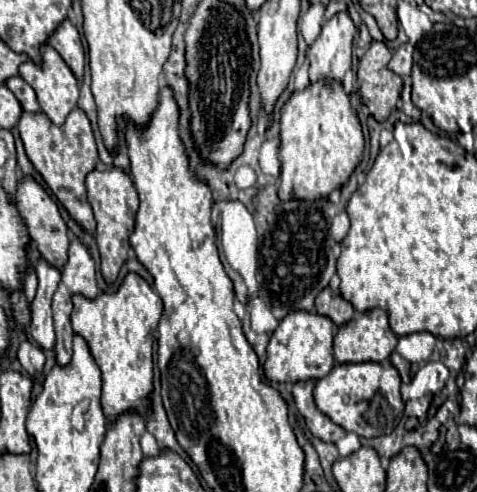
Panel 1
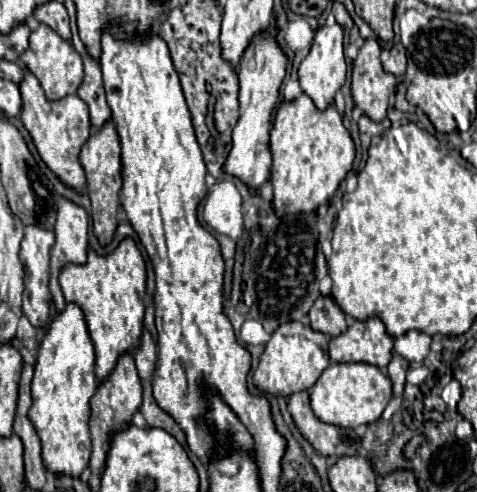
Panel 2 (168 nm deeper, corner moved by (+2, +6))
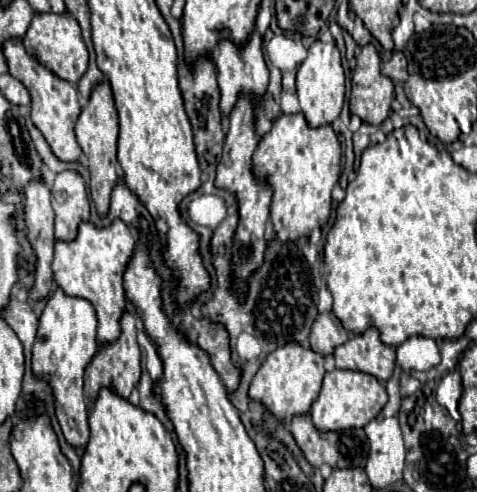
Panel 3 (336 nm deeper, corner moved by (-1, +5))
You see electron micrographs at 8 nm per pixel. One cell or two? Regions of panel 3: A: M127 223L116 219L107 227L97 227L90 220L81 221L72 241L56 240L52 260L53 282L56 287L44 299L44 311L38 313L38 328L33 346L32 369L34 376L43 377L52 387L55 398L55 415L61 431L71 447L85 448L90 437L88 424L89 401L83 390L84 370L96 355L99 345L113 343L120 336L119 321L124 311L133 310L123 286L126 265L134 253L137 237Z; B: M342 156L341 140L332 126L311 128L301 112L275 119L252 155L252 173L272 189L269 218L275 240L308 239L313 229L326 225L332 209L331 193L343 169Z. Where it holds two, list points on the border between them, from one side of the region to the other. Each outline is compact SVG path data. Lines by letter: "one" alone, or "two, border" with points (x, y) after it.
A: two, border (56, 286), (67, 294), (85, 298), (91, 304), (95, 311), (96, 341), (99, 344)
B: one

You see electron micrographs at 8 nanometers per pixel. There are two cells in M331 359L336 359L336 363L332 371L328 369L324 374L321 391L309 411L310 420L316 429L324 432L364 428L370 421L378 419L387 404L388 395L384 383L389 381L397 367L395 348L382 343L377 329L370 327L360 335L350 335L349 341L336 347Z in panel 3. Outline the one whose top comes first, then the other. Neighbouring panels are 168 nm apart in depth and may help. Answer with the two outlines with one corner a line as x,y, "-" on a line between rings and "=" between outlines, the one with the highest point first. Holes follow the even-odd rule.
370,327
360,335
350,335
349,341
336,347
331,359
336,359
336,363
333,364
335,368
361,371
362,373
376,377
378,381
383,383
389,381
393,375
393,371
395,371
397,367
395,348
382,343
378,331
374,329
374,327
=
338,369
326,370
321,391
312,405
309,416
312,424
320,431
344,431
364,428
370,421
378,419
388,401
385,384
376,377
362,373

